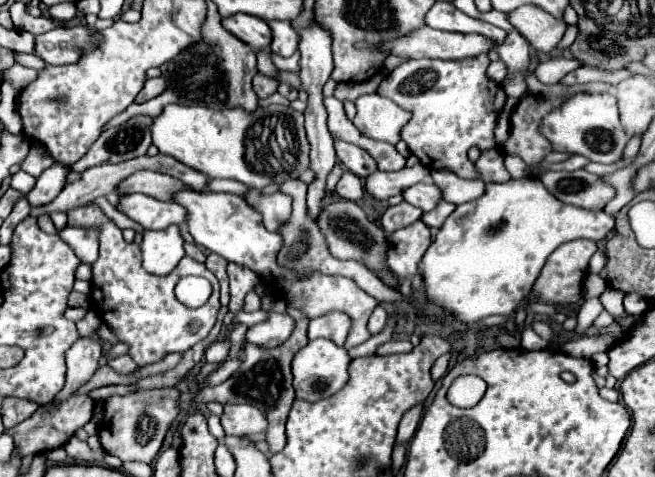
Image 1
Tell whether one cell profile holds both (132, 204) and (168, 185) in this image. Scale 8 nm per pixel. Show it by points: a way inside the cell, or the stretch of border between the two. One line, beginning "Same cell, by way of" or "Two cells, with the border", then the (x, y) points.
Two cells, with the border (124, 194), (128, 195), (142, 193), (147, 194), (148, 196), (152, 196), (152, 198), (156, 198), (156, 200), (163, 200), (166, 202), (173, 201)

